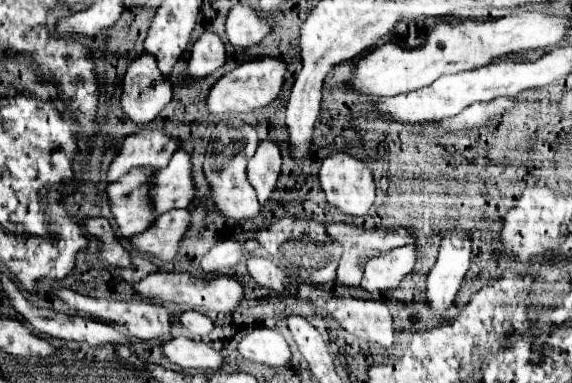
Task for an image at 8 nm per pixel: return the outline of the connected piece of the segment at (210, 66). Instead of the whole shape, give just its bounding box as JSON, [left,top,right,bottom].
[187,33,225,79]

